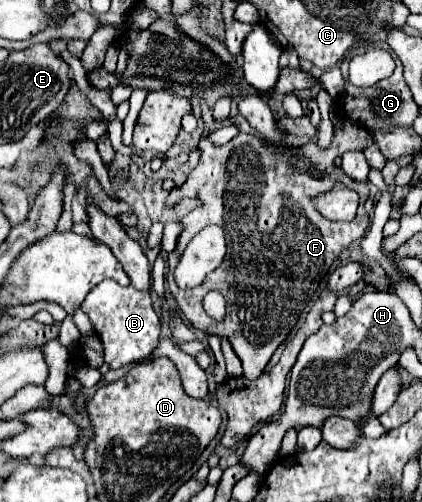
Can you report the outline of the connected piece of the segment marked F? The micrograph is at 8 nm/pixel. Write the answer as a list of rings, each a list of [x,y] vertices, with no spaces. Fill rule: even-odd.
[[[347,118],[335,122],[333,142],[327,148],[319,148],[317,142],[303,146],[303,152],[319,164],[319,172],[327,172],[321,178],[313,178],[287,168],[287,164],[283,164],[279,156],[271,156],[271,152],[263,148],[263,142],[253,134],[241,132],[223,146],[215,146],[209,140],[209,134],[209,130],[203,130],[199,140],[199,166],[189,174],[181,188],[171,191],[166,200],[166,206],[176,205],[184,197],[197,196],[201,200],[199,208],[189,212],[179,222],[183,230],[177,238],[175,250],[169,254],[167,286],[189,324],[205,334],[227,338],[243,364],[243,376],[247,380],[257,380],[277,346],[297,324],[323,276],[329,274],[331,262],[353,240],[363,238],[371,224],[371,218],[363,208],[369,198],[369,186],[351,180],[341,172],[341,168],[335,168],[335,158],[346,151],[363,151],[374,140],[367,130]],[[335,182],[341,182],[359,194],[357,218],[351,222],[325,220],[311,202],[311,194],[323,194],[331,190]],[[209,224],[221,226],[225,232],[227,254],[223,262],[227,262],[227,266],[213,270],[203,284],[191,290],[181,290],[173,284],[173,262],[179,262],[185,244],[189,244],[191,238]],[[225,288],[227,316],[221,322],[215,322],[203,310],[203,296],[209,290],[225,292]]]

